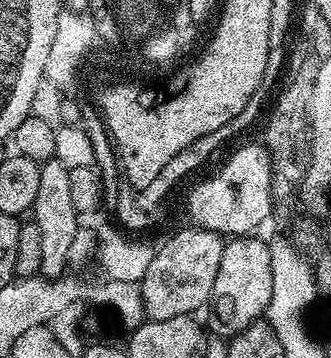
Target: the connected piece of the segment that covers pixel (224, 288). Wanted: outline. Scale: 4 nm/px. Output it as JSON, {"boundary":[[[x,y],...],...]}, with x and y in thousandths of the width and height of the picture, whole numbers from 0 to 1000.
{"boundary":[[[698,662],[677,676],[674,704],[668,707],[668,751],[656,751],[656,785],[644,785],[644,818],[631,838],[631,872],[637,869],[637,883],[628,885],[625,902],[619,899],[619,913],[628,927],[637,925],[650,936],[686,936],[683,941],[707,941],[731,930],[740,916],[758,902],[785,899],[798,888],[807,855],[813,852],[813,827],[825,818],[825,729],[819,726],[819,693],[813,687],[810,670],[770,668],[782,662]]]}

